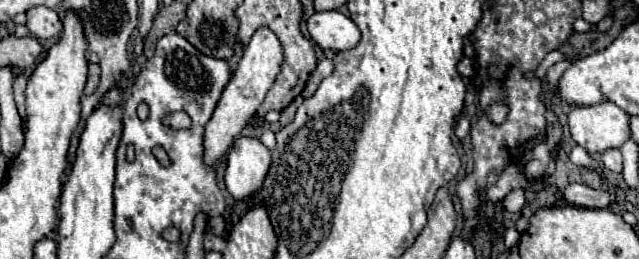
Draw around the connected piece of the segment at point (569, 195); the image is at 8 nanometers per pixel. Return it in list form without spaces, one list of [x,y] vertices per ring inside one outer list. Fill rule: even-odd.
[[[572,183],[564,189],[564,199],[570,205],[580,205],[580,207],[608,207],[610,203],[610,195],[600,191],[600,189],[592,189],[584,183]]]

